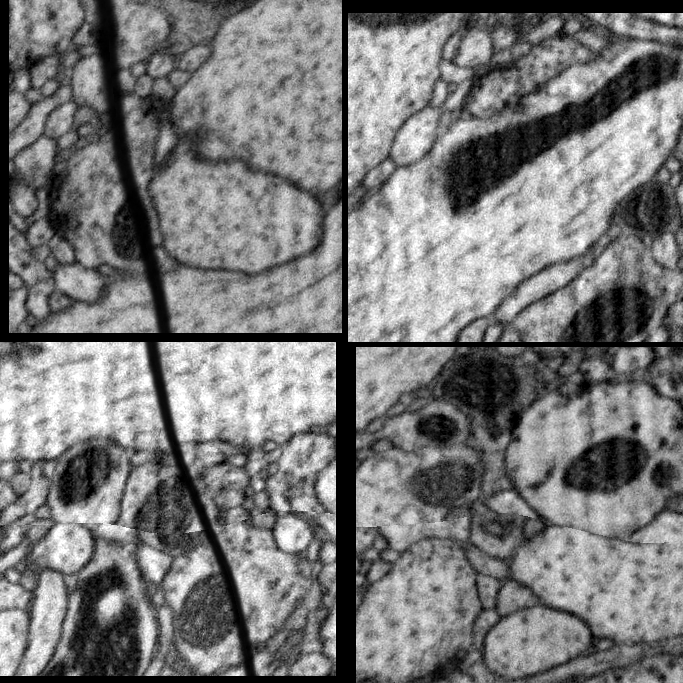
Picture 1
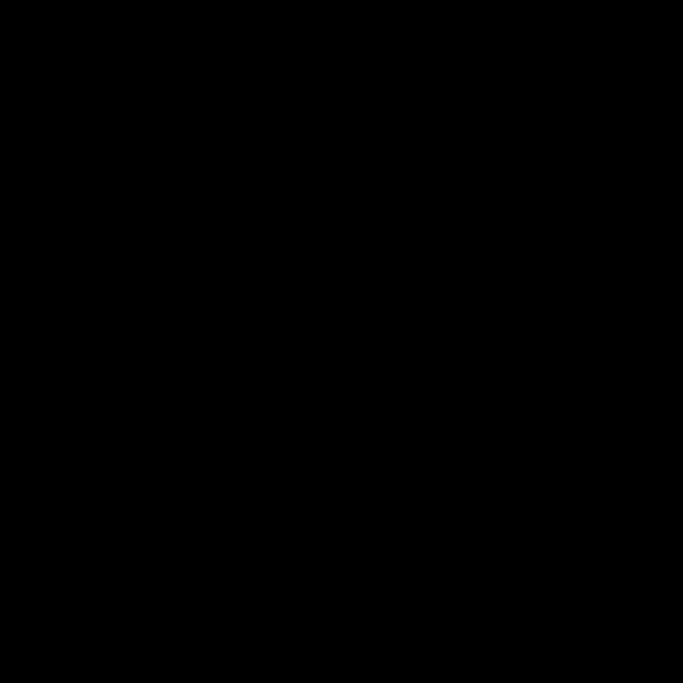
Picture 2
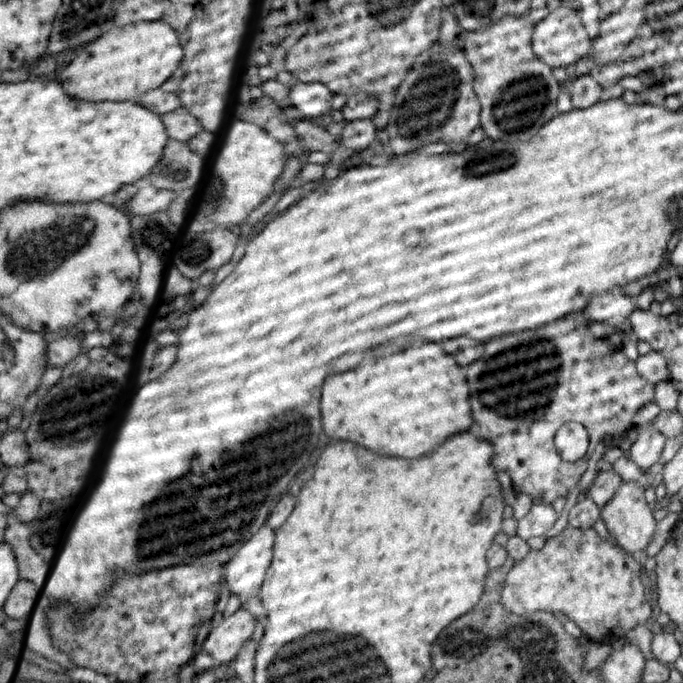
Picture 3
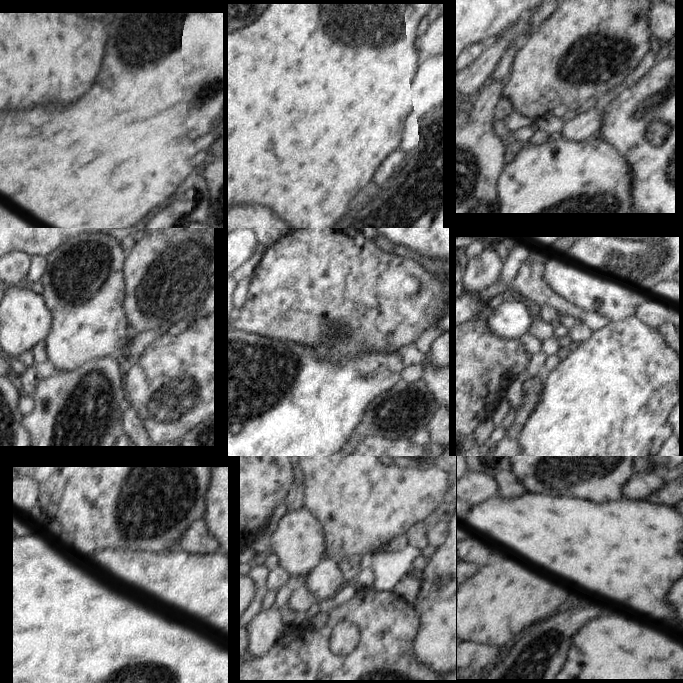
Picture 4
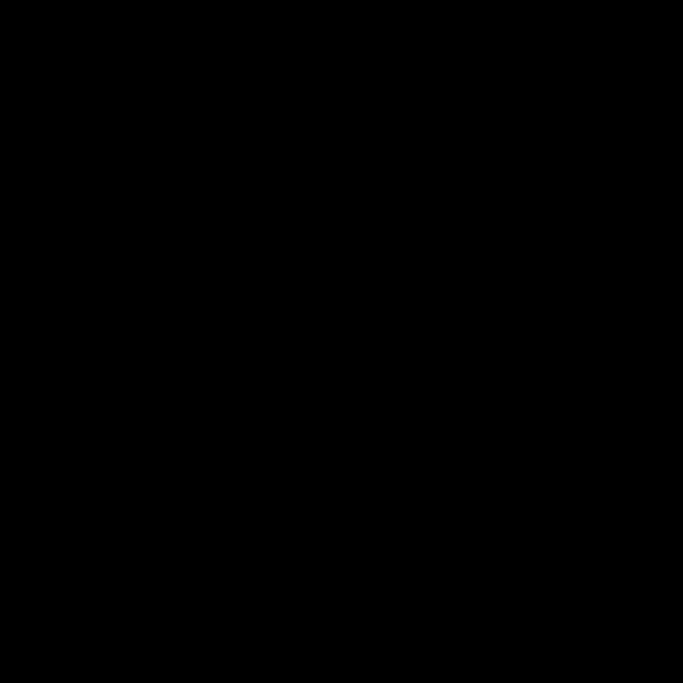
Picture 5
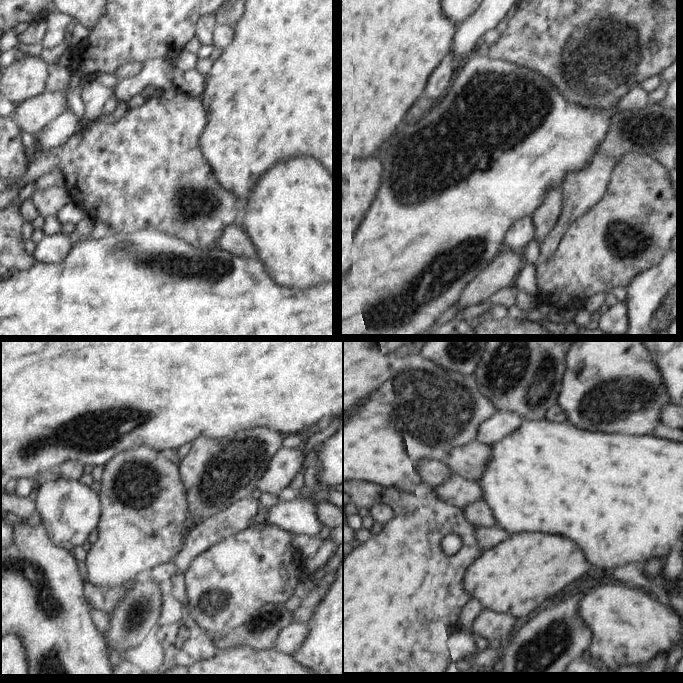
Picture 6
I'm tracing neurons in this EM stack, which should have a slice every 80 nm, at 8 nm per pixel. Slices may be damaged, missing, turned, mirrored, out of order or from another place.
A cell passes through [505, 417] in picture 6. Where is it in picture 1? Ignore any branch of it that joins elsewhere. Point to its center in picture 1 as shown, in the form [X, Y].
[509, 505]

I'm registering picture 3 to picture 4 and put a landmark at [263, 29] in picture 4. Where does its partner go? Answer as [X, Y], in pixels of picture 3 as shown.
[431, 627]

